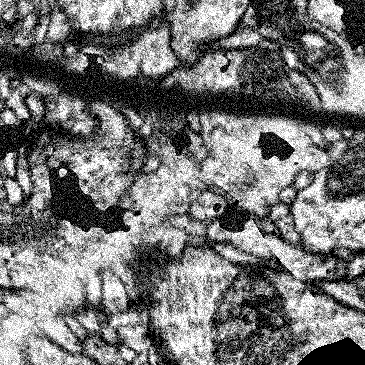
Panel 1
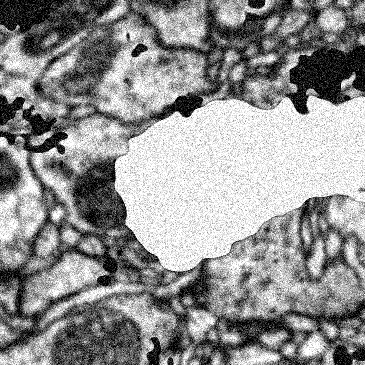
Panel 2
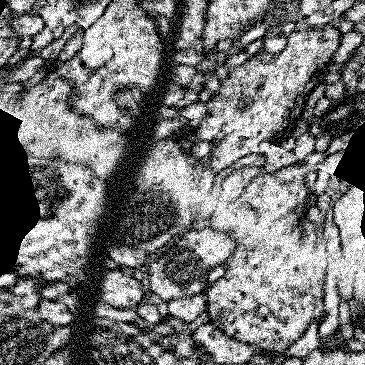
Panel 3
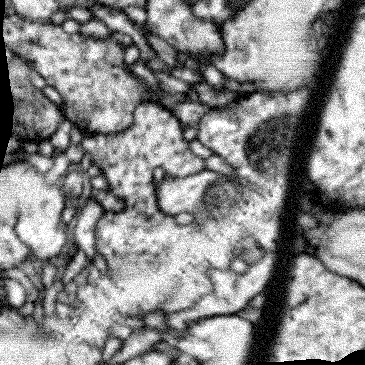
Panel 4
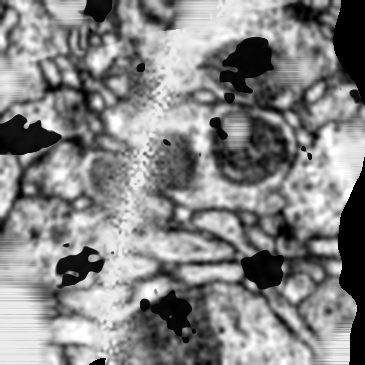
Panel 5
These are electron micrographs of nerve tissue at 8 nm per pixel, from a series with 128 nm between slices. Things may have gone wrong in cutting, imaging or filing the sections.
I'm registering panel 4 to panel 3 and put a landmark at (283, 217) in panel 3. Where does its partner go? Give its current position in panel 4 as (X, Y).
(114, 187)

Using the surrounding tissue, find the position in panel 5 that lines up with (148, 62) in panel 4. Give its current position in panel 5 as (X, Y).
(101, 33)

